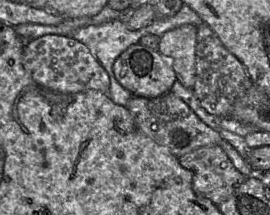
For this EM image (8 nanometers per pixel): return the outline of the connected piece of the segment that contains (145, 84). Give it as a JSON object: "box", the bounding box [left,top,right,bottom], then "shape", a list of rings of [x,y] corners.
{"box":[113,43,177,98],"shape":[[[139,43],[117,57],[113,72],[118,83],[133,96],[156,98],[171,91],[177,80],[171,63],[158,50]]]}

